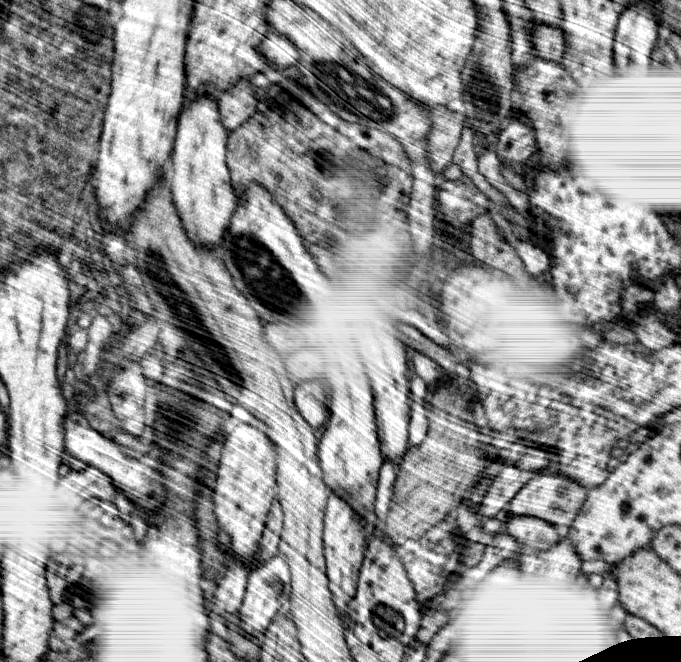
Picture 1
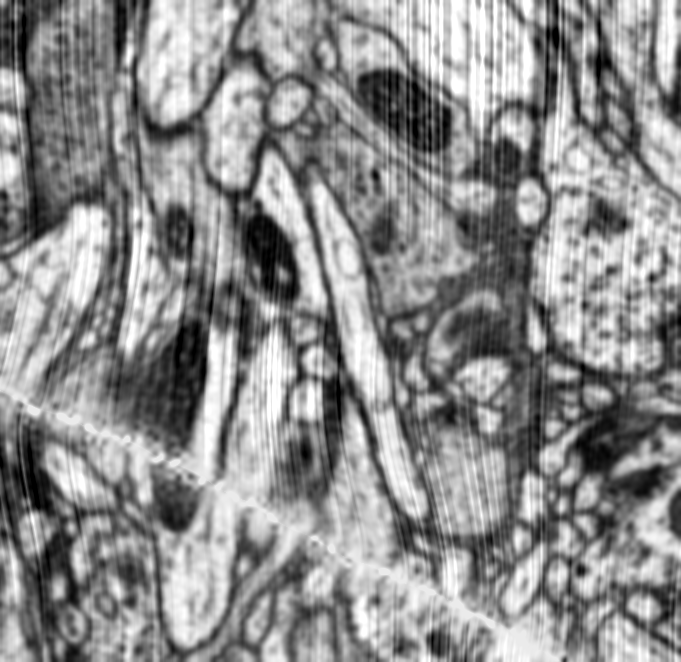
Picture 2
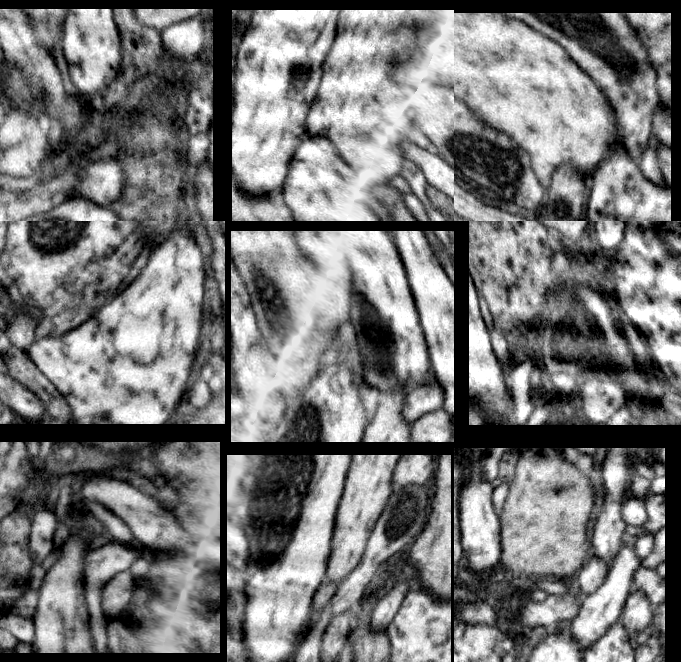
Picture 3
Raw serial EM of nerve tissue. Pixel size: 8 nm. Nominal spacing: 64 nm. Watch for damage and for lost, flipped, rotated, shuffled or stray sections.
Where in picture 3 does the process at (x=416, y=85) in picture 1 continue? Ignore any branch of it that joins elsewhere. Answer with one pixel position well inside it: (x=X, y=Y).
(x=523, y=84)

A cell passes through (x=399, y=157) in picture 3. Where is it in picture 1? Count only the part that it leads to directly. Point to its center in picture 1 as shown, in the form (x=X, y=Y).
(x=237, y=105)

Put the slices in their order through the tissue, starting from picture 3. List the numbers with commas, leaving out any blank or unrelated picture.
3, 2, 1

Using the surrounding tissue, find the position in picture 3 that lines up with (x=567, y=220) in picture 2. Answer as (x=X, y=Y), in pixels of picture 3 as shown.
(x=644, y=239)

